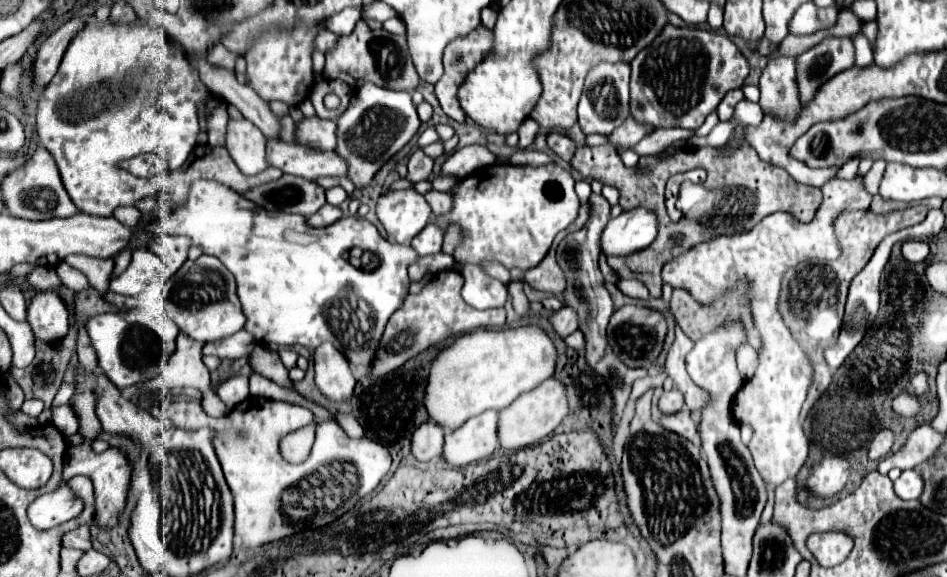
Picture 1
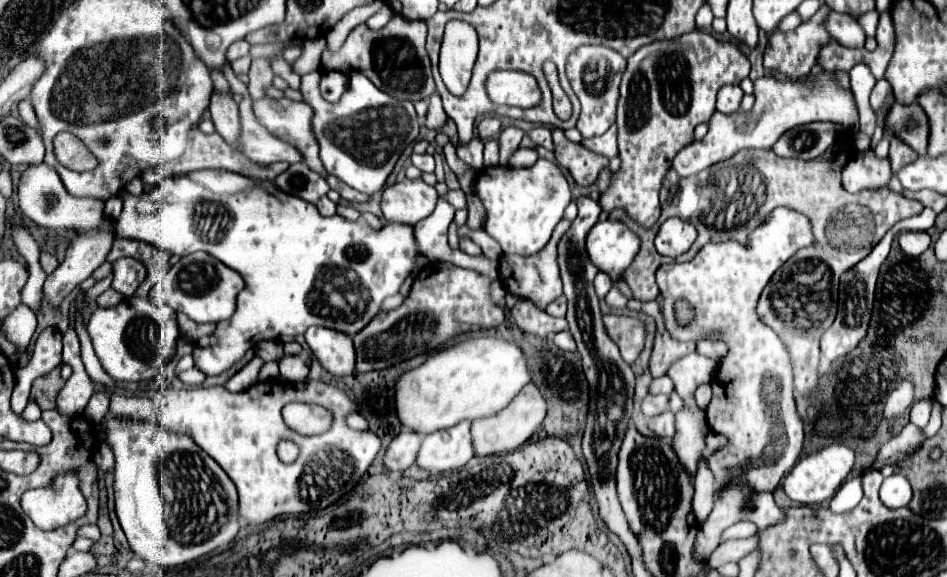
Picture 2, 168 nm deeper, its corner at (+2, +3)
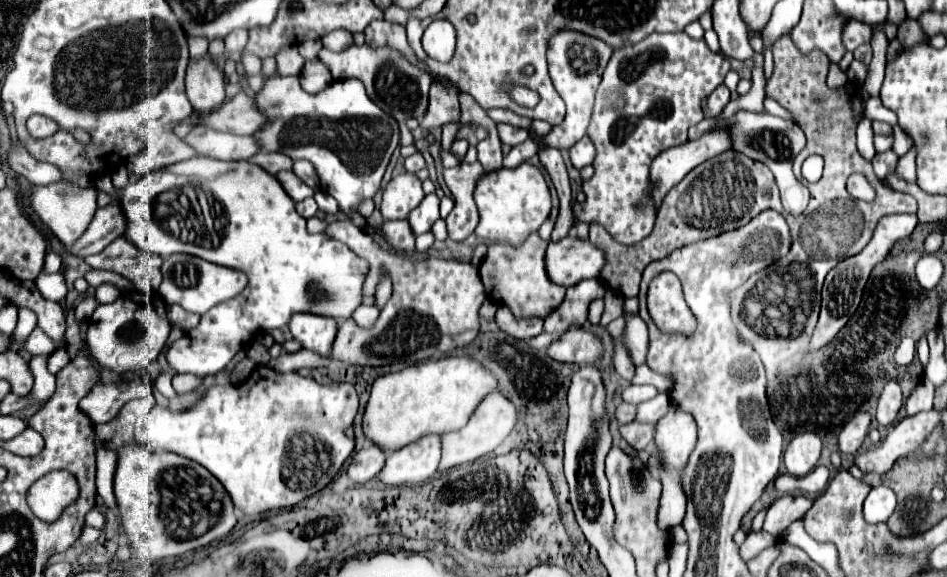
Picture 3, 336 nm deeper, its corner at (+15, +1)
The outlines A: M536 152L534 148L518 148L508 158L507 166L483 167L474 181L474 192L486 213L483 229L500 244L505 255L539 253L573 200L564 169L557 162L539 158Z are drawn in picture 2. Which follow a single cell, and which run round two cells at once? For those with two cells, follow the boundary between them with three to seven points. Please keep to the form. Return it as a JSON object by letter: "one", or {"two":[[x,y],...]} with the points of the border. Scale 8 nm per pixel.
{"A":{"two":[[539,158],[529,166],[507,166]]}}

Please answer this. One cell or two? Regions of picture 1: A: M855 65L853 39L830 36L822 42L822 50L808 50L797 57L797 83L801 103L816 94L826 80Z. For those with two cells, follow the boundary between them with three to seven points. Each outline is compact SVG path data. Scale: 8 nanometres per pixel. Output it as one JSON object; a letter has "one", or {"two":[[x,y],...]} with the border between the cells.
{"A":"one"}

